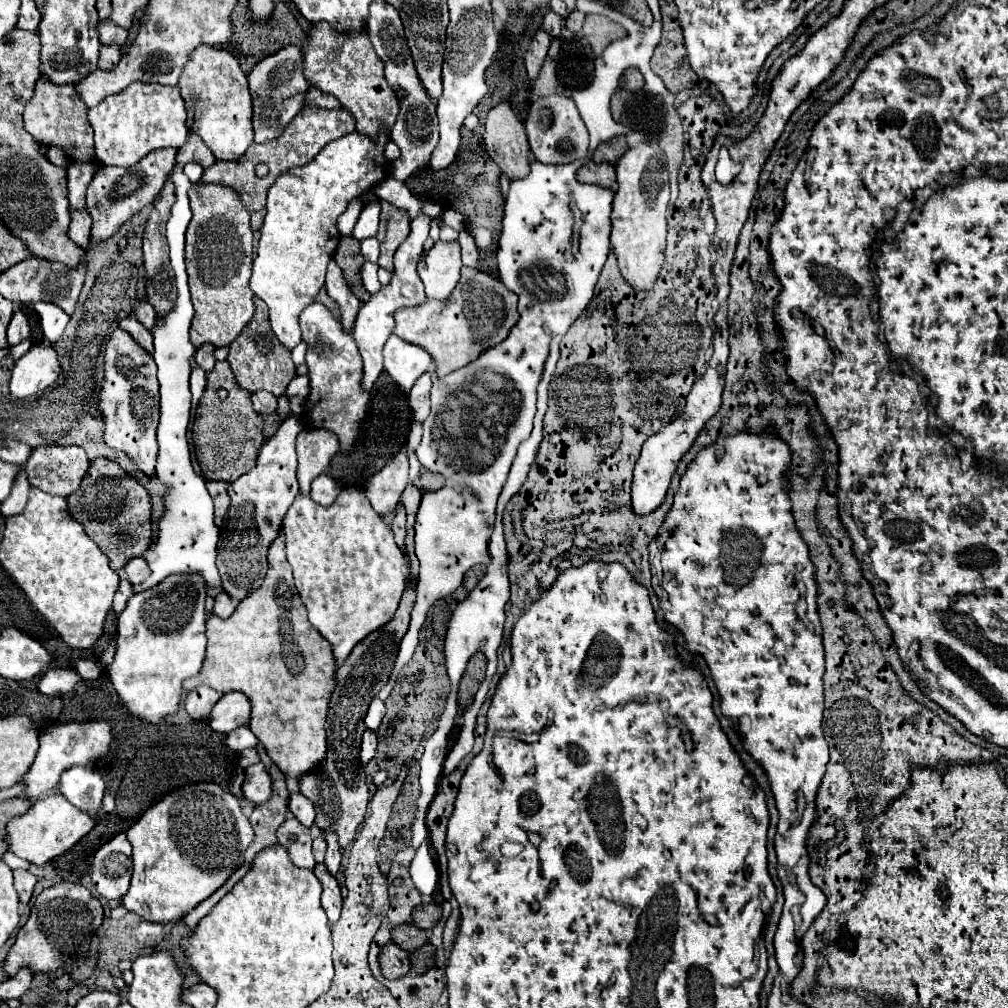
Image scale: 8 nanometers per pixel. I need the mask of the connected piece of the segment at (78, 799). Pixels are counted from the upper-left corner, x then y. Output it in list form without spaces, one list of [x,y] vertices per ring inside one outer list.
[[[72,766],[60,778],[60,792],[76,808],[96,816],[104,798],[104,780],[92,766]]]

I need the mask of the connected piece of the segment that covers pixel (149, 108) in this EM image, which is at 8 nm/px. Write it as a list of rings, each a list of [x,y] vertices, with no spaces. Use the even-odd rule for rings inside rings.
[[[132,82],[122,92],[112,94],[98,106],[90,108],[88,120],[94,128],[96,158],[106,166],[134,166],[148,154],[148,150],[152,150],[152,142],[172,142],[174,148],[184,144],[176,156],[176,166],[180,168],[184,168],[188,162],[196,162],[202,168],[208,168],[216,162],[208,146],[200,142],[200,134],[188,134],[186,108],[178,86]]]

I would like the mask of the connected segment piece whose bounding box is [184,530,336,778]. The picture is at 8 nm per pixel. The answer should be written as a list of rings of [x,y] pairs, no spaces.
[[[280,530],[276,540],[268,548],[268,572],[264,584],[244,598],[234,614],[226,620],[212,616],[206,622],[206,660],[198,676],[184,682],[184,690],[194,690],[204,684],[218,692],[242,692],[252,704],[250,730],[256,734],[272,762],[288,776],[300,778],[310,772],[326,754],[326,712],[334,692],[334,656],[328,640],[324,640],[308,622],[304,604],[292,580],[292,568],[284,554],[284,532]]]

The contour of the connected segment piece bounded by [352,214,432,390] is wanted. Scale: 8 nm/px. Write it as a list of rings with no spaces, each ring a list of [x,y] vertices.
[[[420,214],[412,220],[412,230],[410,236],[400,244],[398,252],[394,254],[394,272],[392,272],[392,280],[390,284],[382,286],[380,292],[372,294],[368,302],[362,304],[358,316],[356,316],[356,324],[352,328],[352,336],[358,344],[360,356],[364,360],[364,376],[362,376],[362,386],[366,390],[372,388],[374,380],[380,376],[382,368],[384,368],[384,342],[388,340],[388,336],[394,332],[394,312],[402,306],[420,306],[422,302],[426,302],[426,294],[424,294],[424,284],[420,282],[420,278],[416,276],[416,266],[422,254],[422,244],[428,238],[430,232],[430,222],[432,218],[426,214]]]

